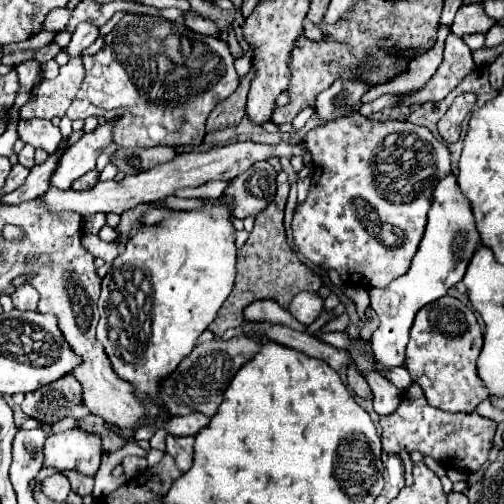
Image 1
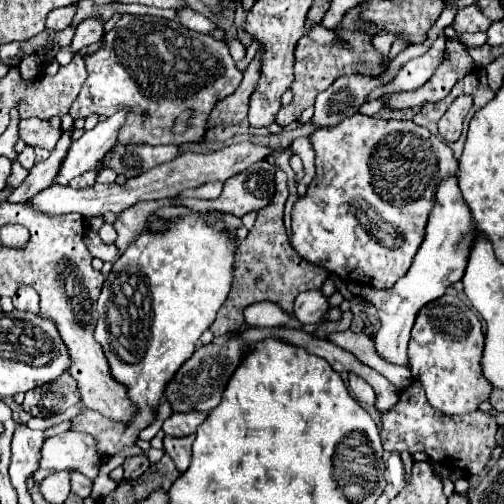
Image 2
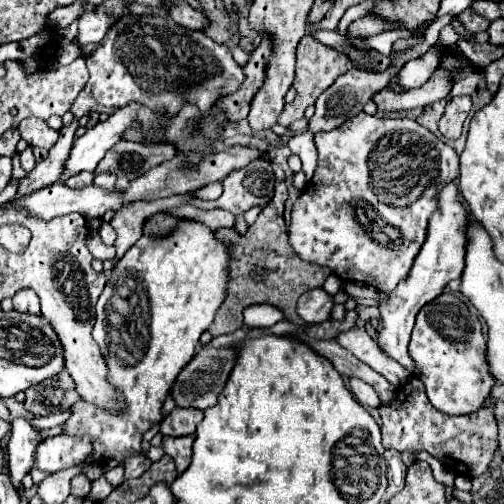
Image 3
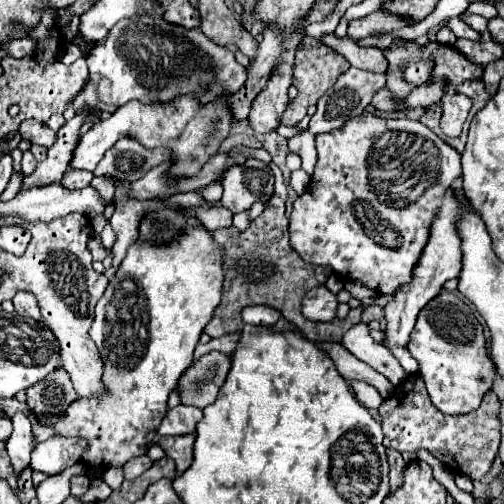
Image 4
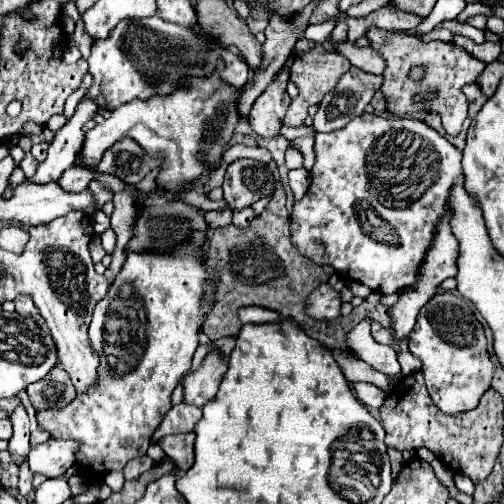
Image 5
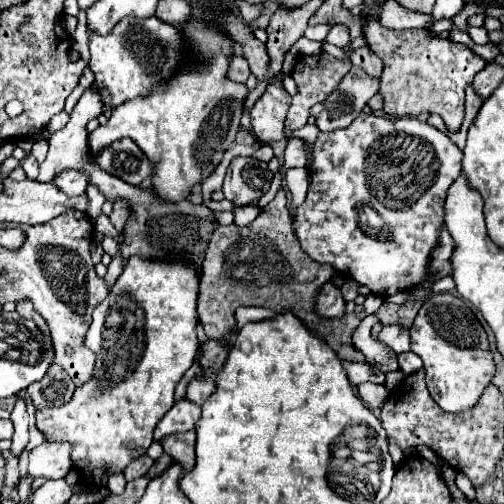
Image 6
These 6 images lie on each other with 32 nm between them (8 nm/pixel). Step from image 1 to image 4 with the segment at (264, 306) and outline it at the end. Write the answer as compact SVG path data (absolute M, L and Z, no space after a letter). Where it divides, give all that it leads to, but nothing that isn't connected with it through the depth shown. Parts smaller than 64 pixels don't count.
M248 306L242 310L244 324L252 324L252 326L274 326L280 318L282 318L280 312L268 306Z

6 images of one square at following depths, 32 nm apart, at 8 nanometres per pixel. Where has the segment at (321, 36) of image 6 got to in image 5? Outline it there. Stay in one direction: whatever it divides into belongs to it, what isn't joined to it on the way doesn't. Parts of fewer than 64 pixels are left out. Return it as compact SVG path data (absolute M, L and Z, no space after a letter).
M326 20L326 22L320 22L320 24L308 24L306 30L310 30L310 38L314 42L322 44L332 34L334 26L336 26L336 20Z

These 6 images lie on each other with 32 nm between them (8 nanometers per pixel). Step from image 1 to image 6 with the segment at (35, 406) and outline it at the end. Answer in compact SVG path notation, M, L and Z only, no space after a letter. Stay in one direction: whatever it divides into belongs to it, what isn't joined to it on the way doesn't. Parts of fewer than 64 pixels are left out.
M52 364L48 374L30 384L26 388L32 404L36 406L36 410L40 408L52 408L52 406L62 406L72 398L74 392L74 384L70 380L70 376L64 372L64 368L60 368L58 364Z

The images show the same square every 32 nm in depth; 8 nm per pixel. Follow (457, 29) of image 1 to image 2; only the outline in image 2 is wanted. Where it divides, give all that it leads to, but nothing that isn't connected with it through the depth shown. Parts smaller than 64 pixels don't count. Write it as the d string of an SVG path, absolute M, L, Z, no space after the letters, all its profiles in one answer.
M466 6L462 10L456 12L456 18L454 18L454 30L458 34L464 34L464 32L486 32L490 28L492 20L486 18L478 6Z

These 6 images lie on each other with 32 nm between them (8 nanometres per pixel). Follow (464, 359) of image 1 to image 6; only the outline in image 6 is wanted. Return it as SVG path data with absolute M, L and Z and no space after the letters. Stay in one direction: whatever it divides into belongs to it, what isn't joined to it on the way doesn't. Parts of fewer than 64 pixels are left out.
M450 292L432 294L424 302L410 330L410 350L422 358L428 392L444 412L462 412L476 406L496 370L482 324L468 302Z

